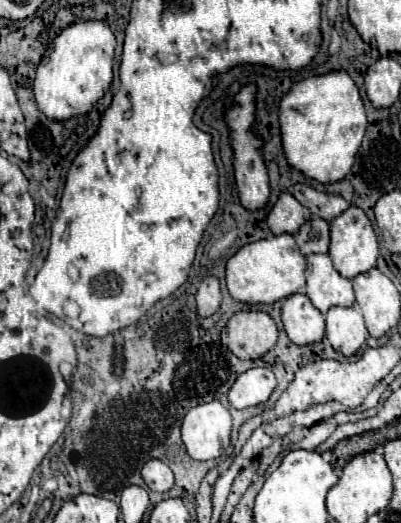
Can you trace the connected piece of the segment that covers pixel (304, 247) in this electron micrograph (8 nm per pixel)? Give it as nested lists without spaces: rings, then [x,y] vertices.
[[[311,218],[295,234],[295,242],[303,256],[325,254],[329,250],[329,224],[321,218]]]

